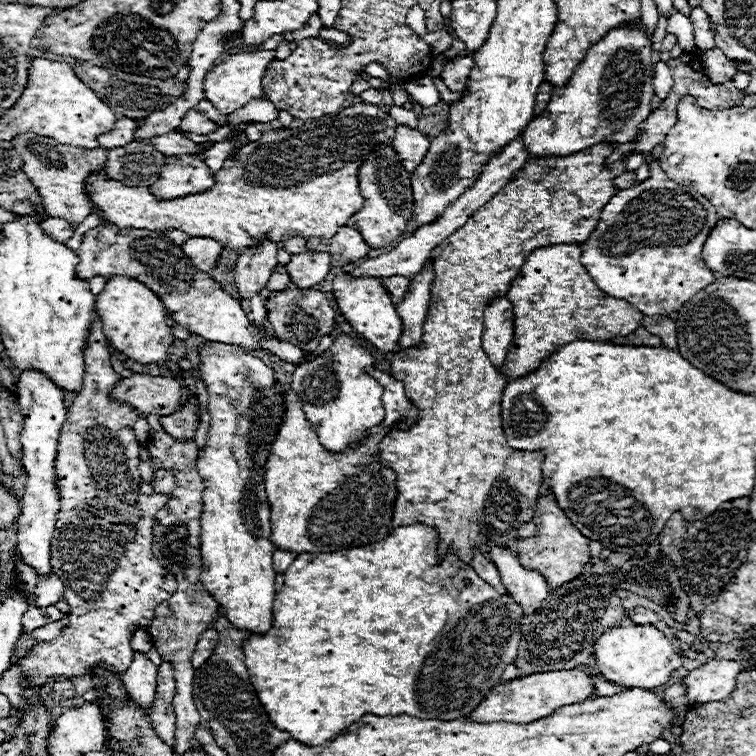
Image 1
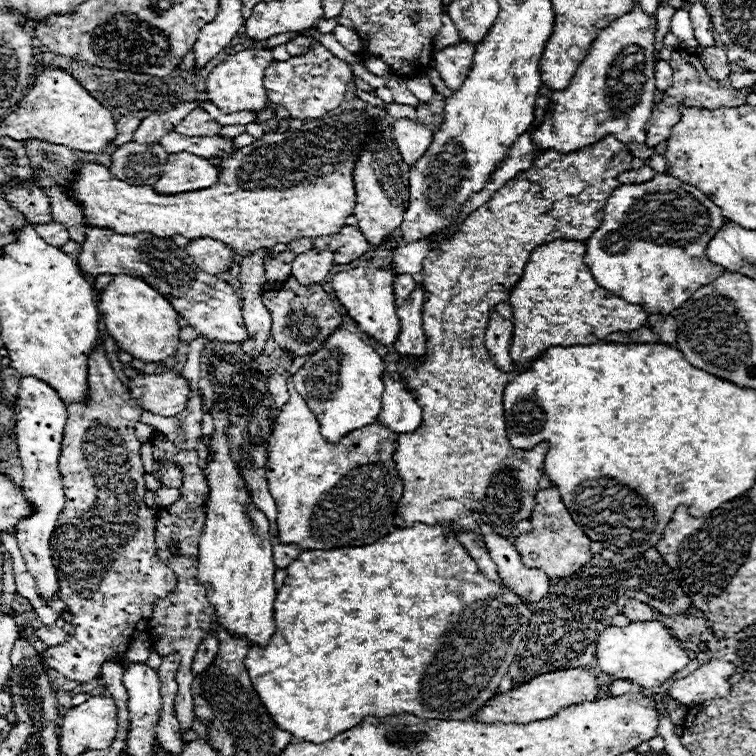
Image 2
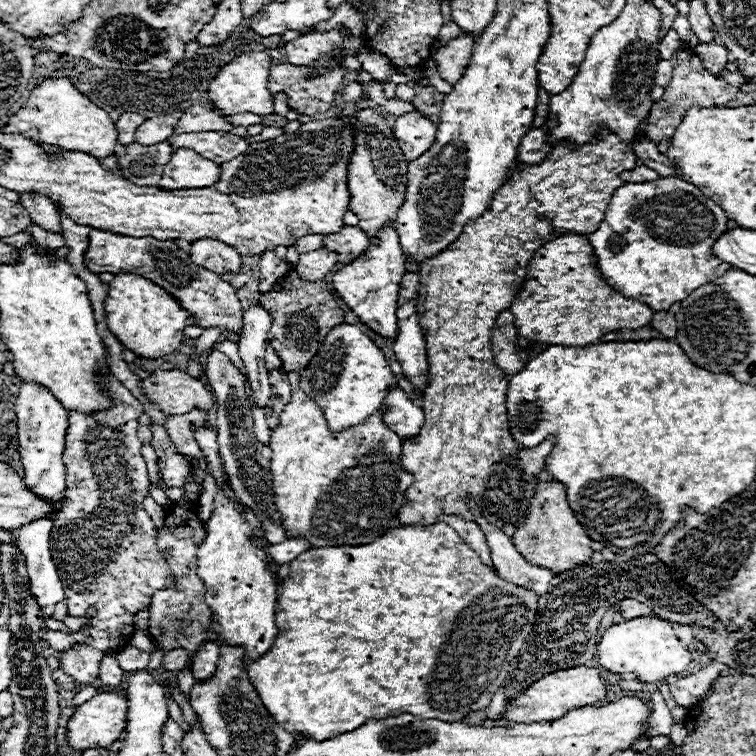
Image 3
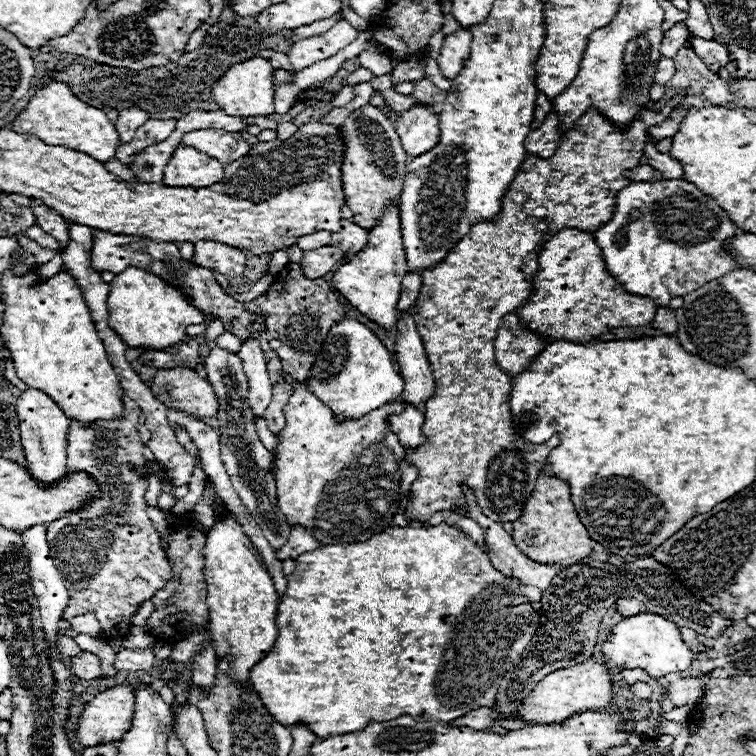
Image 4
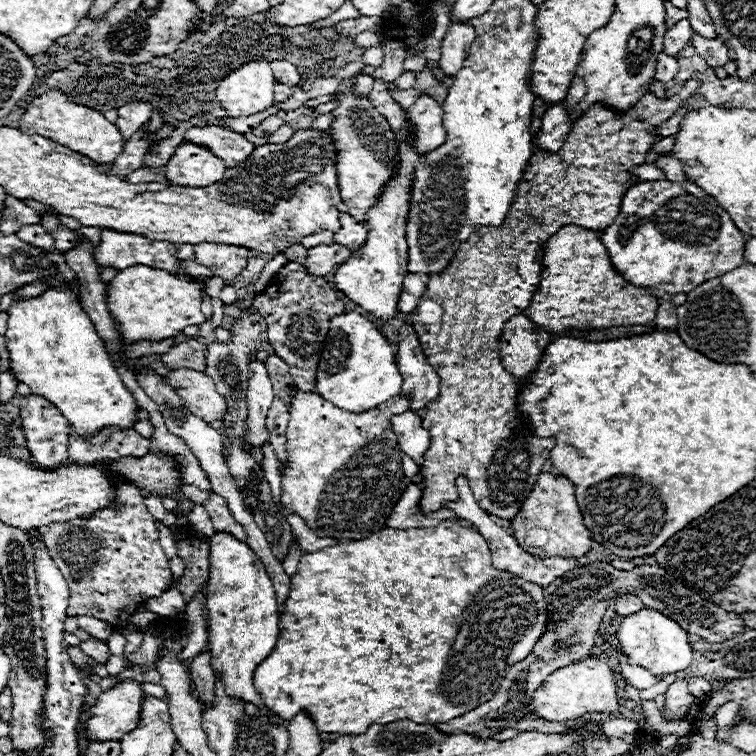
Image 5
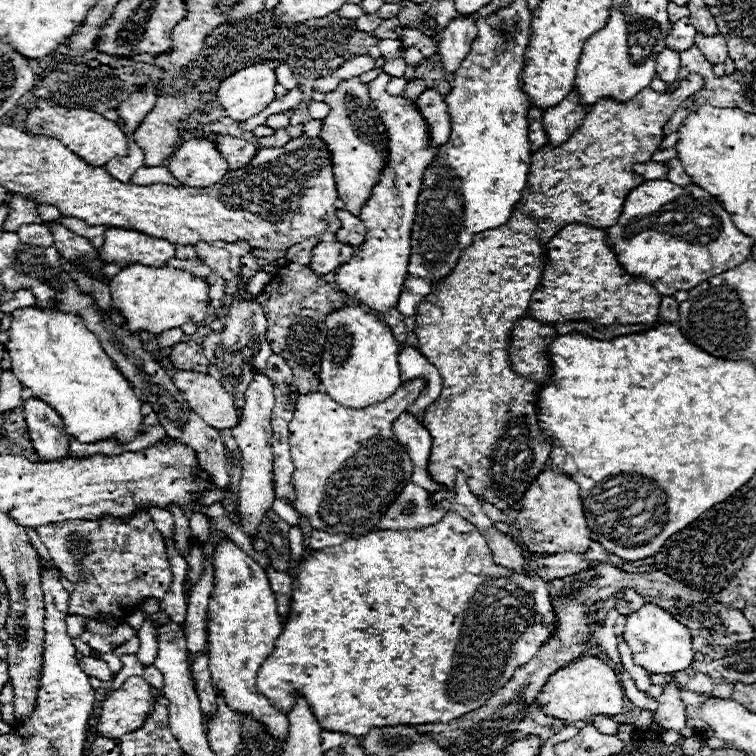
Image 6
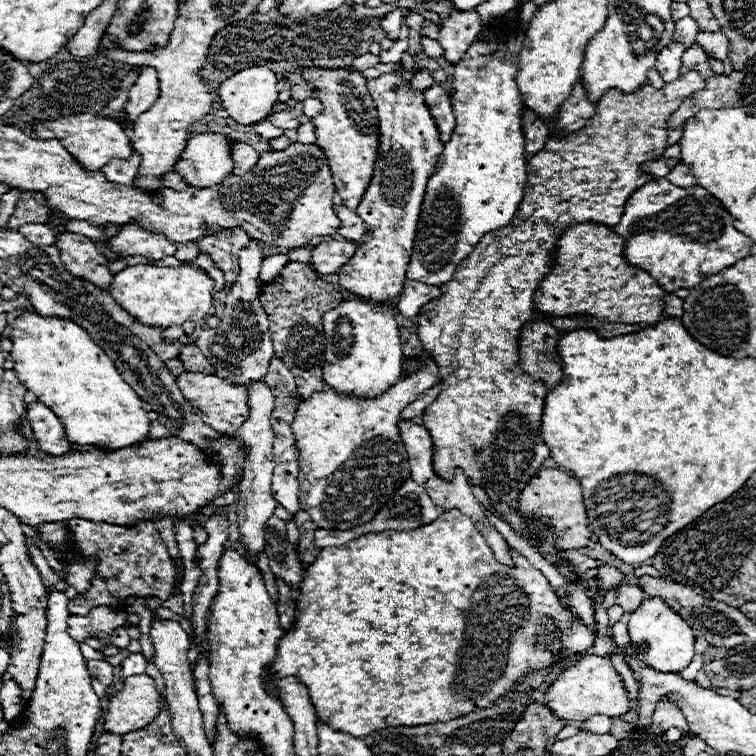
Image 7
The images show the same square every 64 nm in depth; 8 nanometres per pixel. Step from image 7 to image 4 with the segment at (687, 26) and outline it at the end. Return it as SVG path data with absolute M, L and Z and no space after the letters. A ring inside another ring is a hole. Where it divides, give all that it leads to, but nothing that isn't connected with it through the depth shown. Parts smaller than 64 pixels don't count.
M678 22L674 28L670 28L664 34L664 40L662 40L662 46L660 46L660 54L666 56L666 58L674 58L676 52L688 42L688 38L690 38L690 32L688 32L686 24Z

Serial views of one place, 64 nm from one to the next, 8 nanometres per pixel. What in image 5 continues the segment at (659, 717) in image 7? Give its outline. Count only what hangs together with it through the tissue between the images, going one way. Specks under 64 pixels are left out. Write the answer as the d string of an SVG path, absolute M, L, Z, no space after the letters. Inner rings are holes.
M674 682L668 686L668 692L664 694L666 702L662 708L662 718L668 722L678 722L690 708L690 704L696 700L690 692L688 692L688 682Z

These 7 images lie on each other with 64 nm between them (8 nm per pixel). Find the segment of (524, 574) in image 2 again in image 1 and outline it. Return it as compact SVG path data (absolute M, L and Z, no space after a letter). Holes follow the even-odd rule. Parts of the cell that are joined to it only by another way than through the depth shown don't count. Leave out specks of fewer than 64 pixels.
M488 540L488 546L490 546L490 558L492 562L496 564L502 580L504 580L504 586L508 588L508 594L524 608L524 614L530 616L536 612L536 608L540 608L540 604L548 598L548 582L544 582L544 576L540 572L534 572L534 570L526 570L520 562L518 562L518 556L514 550L510 548L504 548L504 546L498 546L498 544L492 544L492 540Z

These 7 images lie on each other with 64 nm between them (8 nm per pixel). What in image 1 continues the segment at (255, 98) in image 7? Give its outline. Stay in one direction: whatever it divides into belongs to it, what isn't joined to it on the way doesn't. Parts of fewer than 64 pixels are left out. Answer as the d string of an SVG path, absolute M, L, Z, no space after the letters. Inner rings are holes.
M250 50L250 52L240 52L240 54L228 54L220 64L212 66L204 78L204 94L206 100L214 104L224 114L232 114L238 108L244 108L254 98L264 96L262 90L262 78L266 72L266 66L274 60L274 50Z

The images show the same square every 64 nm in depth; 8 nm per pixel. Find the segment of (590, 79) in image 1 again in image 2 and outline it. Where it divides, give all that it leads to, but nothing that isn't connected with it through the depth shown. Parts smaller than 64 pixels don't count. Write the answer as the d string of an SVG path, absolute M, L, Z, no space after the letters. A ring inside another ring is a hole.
M638 2L628 14L604 28L592 42L570 86L552 92L548 106L552 124L548 124L546 116L538 128L530 130L534 144L540 150L574 152L602 140L606 134L614 134L624 144L644 144L638 142L638 126L646 124L650 118L648 108L654 106L654 32L656 18L648 16Z

